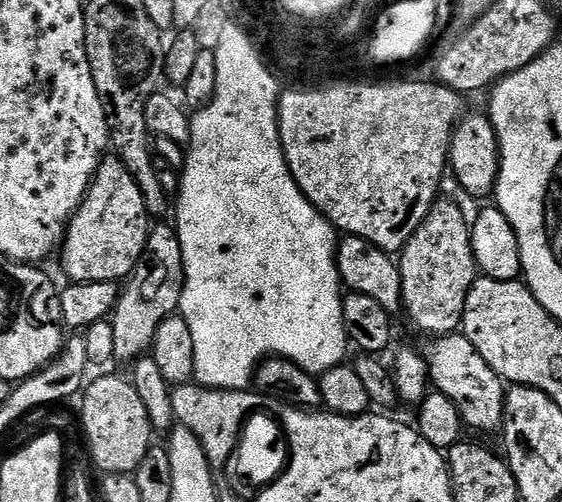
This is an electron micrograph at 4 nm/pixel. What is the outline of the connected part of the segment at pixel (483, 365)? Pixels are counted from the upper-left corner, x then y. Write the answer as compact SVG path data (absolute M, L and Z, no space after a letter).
M447 334L431 341L424 348L431 385L456 402L456 410L460 410L460 418L467 429L497 433L502 427L502 411L506 405L506 388L502 377L491 370L484 358L480 358L476 346L472 346L466 336Z

